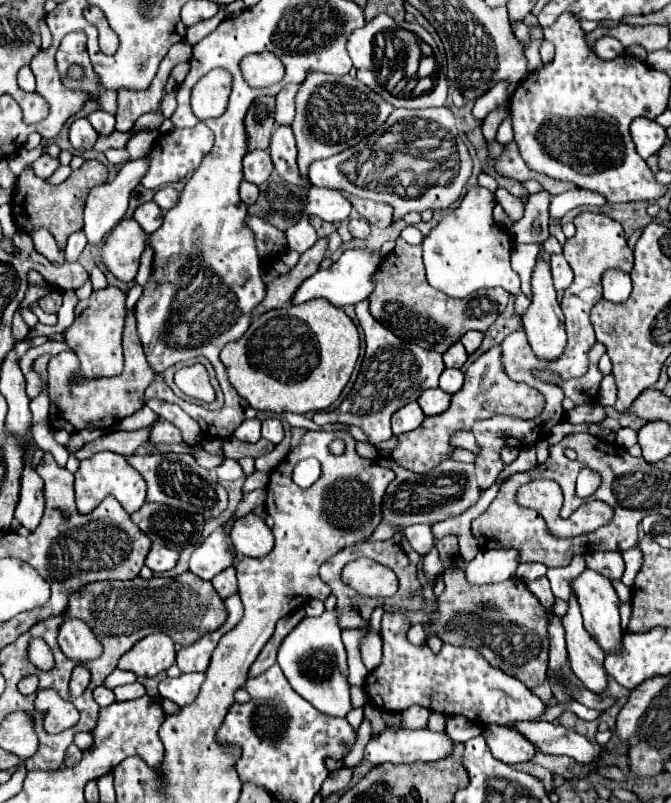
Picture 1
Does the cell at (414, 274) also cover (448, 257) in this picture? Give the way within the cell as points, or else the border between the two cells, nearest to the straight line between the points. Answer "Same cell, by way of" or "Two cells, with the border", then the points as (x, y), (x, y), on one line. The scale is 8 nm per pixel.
Two cells, with the border (422, 244), (425, 274), (428, 283), (434, 289), (442, 291), (448, 297), (463, 299), (479, 290), (502, 287), (511, 296)

